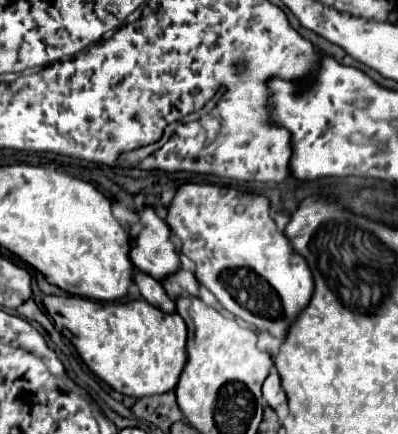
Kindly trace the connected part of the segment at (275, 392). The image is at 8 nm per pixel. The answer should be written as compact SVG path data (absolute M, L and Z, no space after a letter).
M275 366L271 368L267 380L263 382L263 398L271 408L277 408L285 400L285 392L281 388L281 380L279 380L279 374L277 374Z

